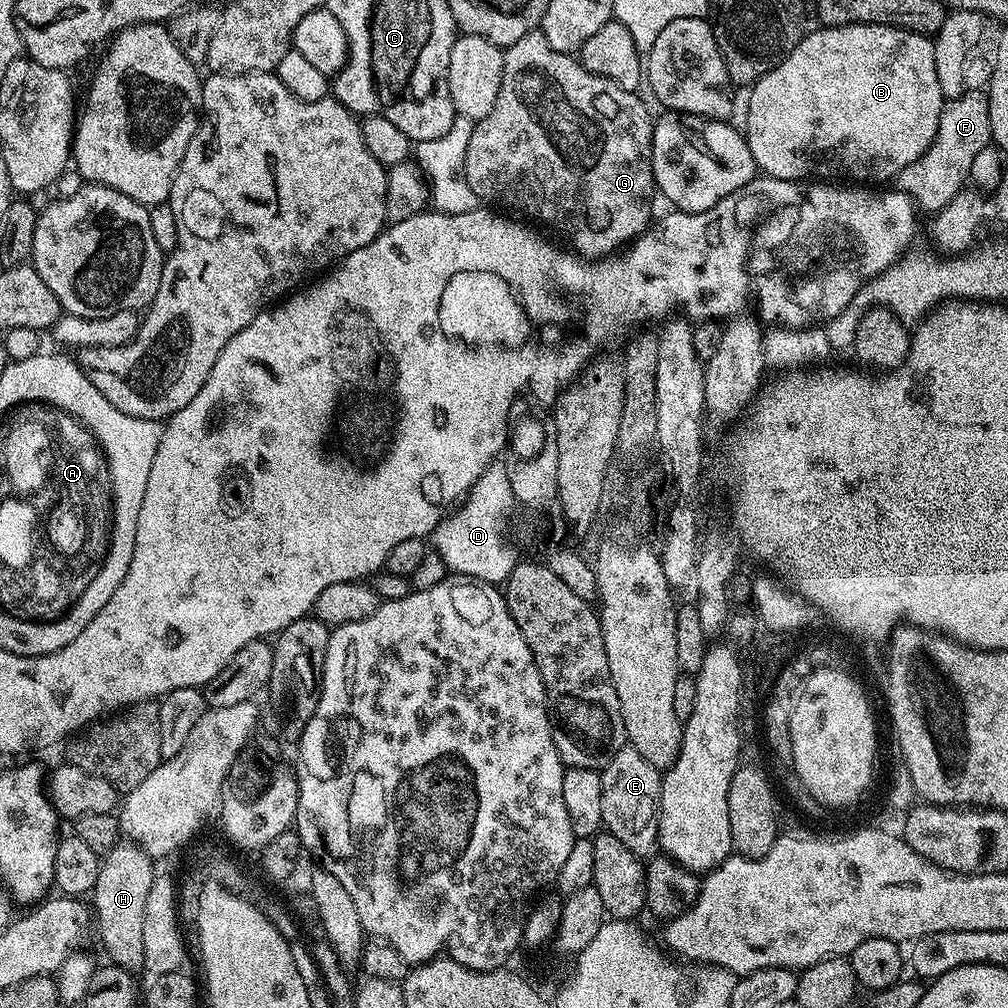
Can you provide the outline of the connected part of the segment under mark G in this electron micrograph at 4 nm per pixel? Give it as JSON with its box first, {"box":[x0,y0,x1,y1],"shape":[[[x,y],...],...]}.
{"box":[464,31,654,258],"shape":[[[543,31],[518,38],[518,42],[504,48],[502,86],[494,110],[472,126],[464,167],[470,190],[474,190],[477,201],[485,205],[499,206],[521,217],[529,216],[524,218],[561,232],[573,244],[569,245],[585,258],[610,256],[623,249],[641,236],[654,220],[654,116],[638,97],[636,92],[627,92],[610,82],[610,78],[586,70],[575,55],[554,50],[554,46],[546,42]]]}

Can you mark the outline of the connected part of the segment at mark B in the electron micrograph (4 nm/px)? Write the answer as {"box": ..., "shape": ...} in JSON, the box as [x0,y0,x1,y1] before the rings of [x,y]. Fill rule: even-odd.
{"box":[746,25,946,186],"shape":[[[842,25],[834,27],[816,26],[816,29],[805,31],[804,36],[756,84],[751,85],[748,96],[748,128],[746,127],[746,139],[750,146],[750,154],[754,154],[754,162],[757,169],[765,176],[772,176],[776,180],[794,180],[808,182],[815,178],[820,182],[863,182],[868,186],[880,186],[883,180],[895,181],[900,171],[910,162],[922,158],[924,151],[934,142],[940,111],[945,106],[946,99],[939,86],[938,72],[935,70],[935,46],[929,37],[911,32],[905,28],[895,28],[890,25]]]}

